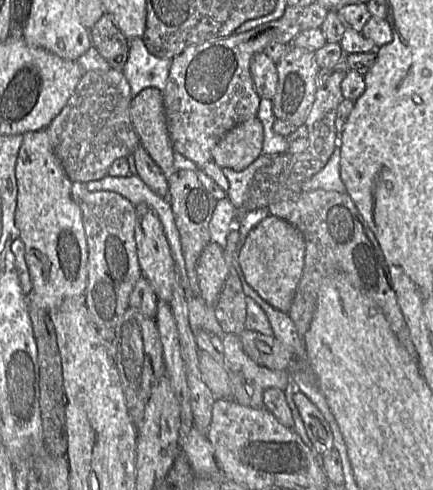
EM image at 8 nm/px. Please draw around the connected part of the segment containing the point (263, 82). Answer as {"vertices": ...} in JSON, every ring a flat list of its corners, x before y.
{"vertices":[[265,52,257,53,250,63,254,87,261,99,272,99,278,84,276,63]]}

